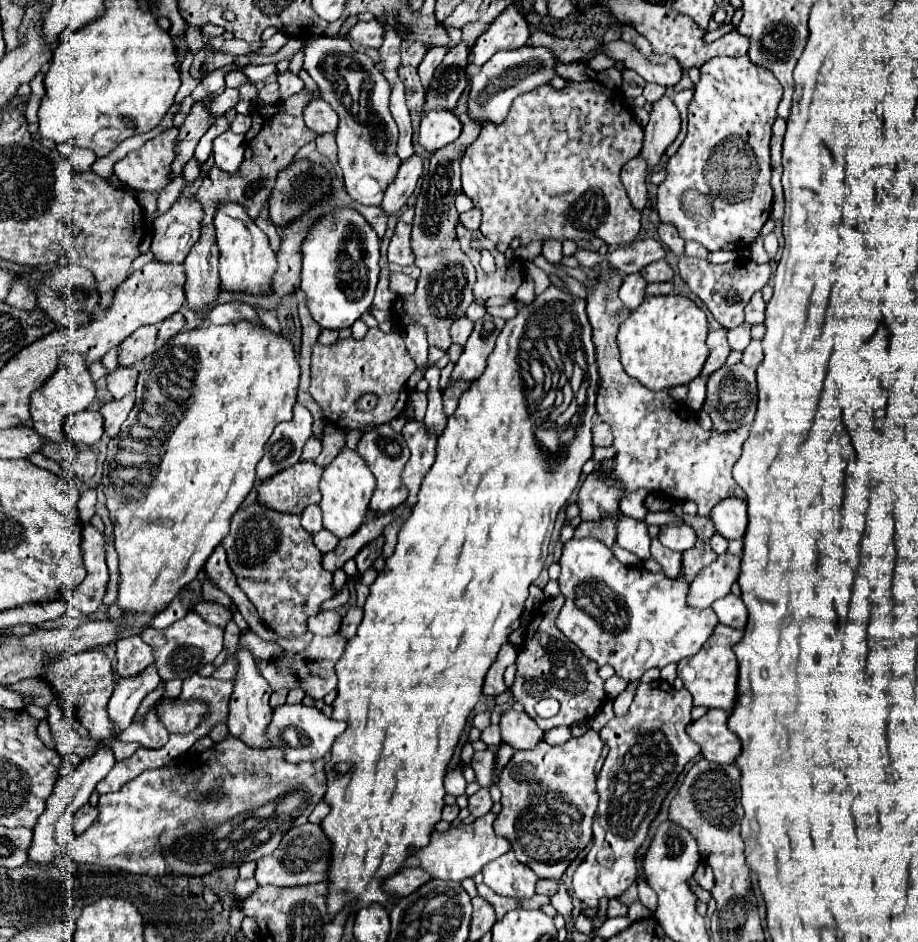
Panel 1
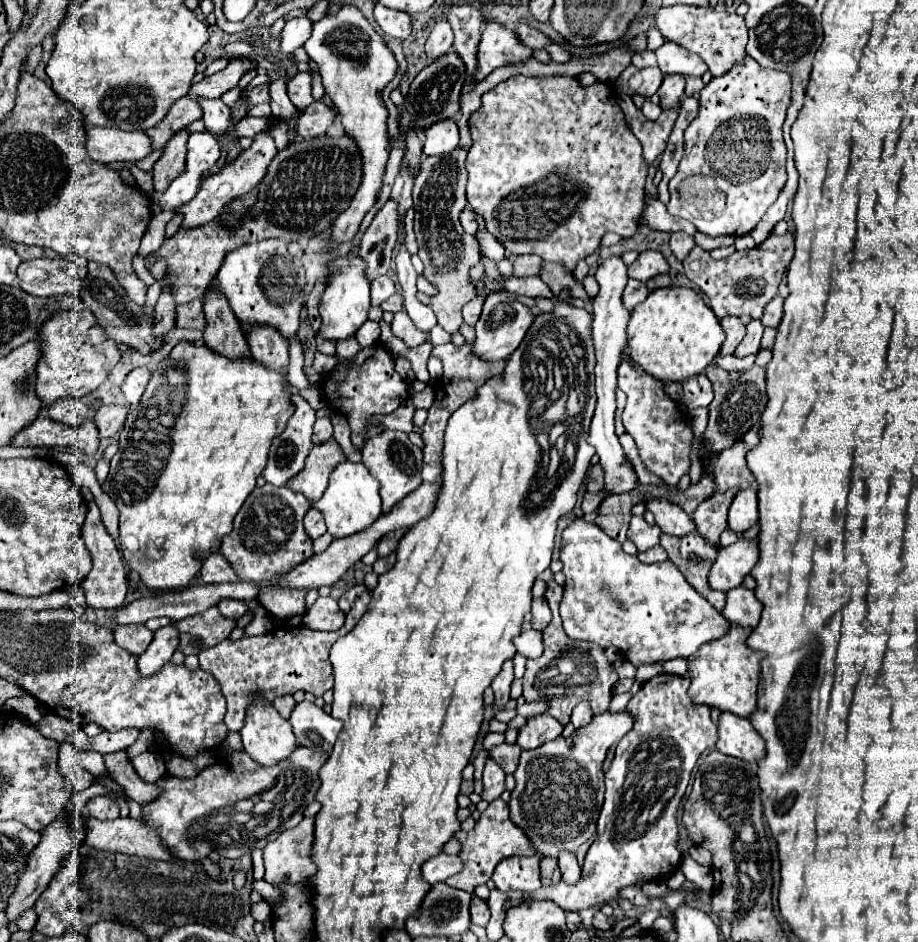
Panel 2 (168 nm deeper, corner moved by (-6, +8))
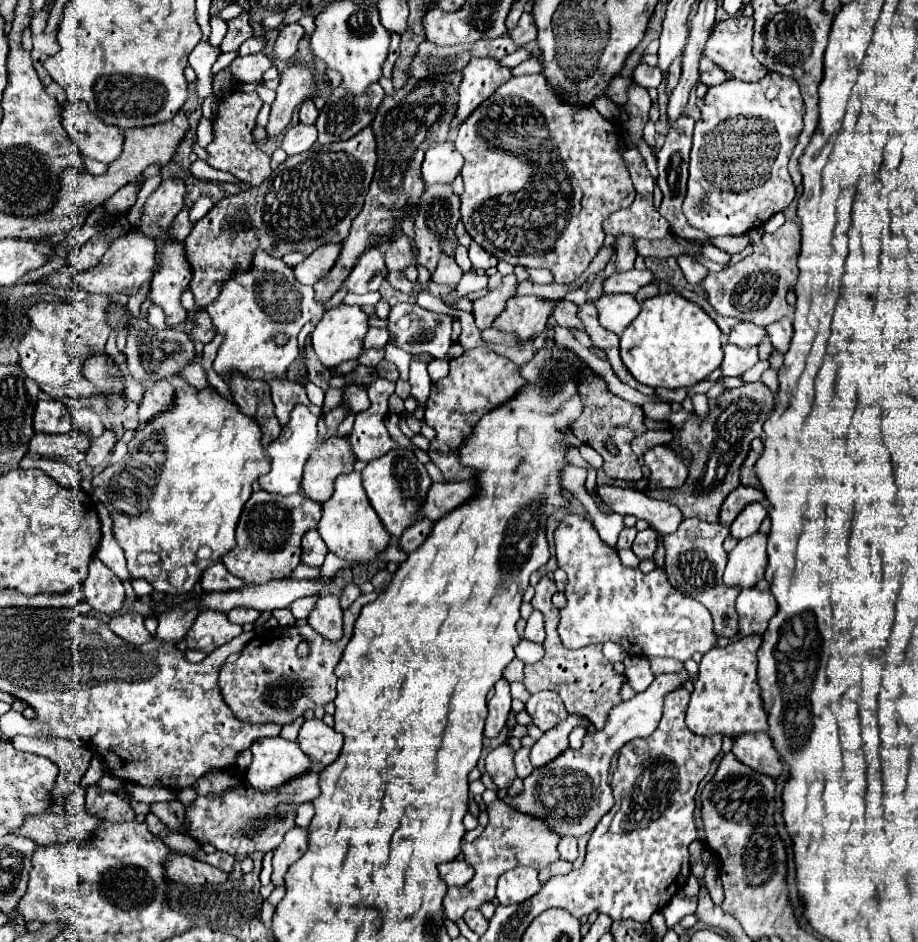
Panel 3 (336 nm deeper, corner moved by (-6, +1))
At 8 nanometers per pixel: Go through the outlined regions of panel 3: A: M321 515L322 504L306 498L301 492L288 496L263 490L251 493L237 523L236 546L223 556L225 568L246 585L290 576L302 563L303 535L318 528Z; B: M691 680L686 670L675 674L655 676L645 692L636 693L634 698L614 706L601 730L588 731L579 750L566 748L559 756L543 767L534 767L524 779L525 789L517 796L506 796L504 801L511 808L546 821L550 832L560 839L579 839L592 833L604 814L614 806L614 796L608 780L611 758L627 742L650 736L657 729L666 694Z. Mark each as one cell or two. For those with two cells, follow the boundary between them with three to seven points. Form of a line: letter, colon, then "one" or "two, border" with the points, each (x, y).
A: one
B: one

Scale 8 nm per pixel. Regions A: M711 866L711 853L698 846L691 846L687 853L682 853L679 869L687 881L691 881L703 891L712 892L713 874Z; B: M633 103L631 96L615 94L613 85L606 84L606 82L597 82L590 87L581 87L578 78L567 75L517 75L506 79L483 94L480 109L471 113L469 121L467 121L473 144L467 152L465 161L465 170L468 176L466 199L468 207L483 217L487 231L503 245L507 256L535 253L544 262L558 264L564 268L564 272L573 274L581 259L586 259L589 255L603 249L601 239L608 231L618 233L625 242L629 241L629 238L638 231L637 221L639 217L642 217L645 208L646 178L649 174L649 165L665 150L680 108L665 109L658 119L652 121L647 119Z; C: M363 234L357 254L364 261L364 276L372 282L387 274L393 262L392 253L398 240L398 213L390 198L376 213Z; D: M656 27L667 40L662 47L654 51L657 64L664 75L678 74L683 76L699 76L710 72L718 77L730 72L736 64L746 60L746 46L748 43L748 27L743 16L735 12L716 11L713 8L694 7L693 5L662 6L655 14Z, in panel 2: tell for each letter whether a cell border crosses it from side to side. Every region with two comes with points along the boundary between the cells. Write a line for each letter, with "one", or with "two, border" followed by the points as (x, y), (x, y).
A: two, border (688, 851), (688, 854), (693, 859), (710, 867)
B: two, border (615, 94), (614, 97), (622, 112), (623, 120), (639, 141), (642, 156), (649, 164)
C: one
D: two, border (667, 41), (672, 40), (695, 52), (707, 65), (708, 71)

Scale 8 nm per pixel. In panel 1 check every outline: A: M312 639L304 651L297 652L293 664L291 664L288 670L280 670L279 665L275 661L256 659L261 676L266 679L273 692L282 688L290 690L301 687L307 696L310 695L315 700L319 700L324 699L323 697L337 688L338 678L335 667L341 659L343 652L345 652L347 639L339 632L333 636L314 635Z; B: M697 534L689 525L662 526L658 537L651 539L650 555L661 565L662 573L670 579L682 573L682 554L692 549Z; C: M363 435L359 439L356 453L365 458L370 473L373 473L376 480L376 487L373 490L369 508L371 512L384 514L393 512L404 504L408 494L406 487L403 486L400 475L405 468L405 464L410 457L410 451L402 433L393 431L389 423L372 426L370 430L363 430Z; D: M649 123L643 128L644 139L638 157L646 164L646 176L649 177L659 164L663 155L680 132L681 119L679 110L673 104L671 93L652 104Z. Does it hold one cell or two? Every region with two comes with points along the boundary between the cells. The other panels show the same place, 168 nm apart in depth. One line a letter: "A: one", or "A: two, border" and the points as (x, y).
A: one
B: two, border (658, 537), (665, 546), (682, 553)
C: one
D: one

